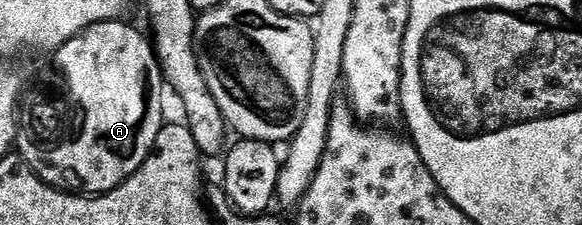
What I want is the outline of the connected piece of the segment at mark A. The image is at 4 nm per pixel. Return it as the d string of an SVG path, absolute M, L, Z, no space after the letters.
M120 19L93 24L56 49L56 60L65 64L60 73L65 80L64 87L73 96L73 102L81 104L85 132L77 136L77 144L65 144L61 152L49 152L49 156L45 156L45 152L37 152L37 148L25 148L20 155L44 184L60 192L100 196L102 192L117 188L131 174L135 174L139 166L143 166L155 146L155 138L159 138L166 123L167 85L161 75L154 45L146 33L144 36L139 29L125 23L124 19Z

